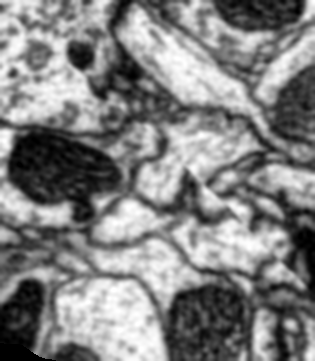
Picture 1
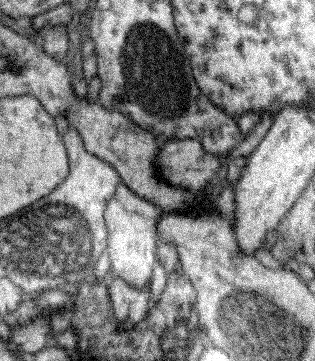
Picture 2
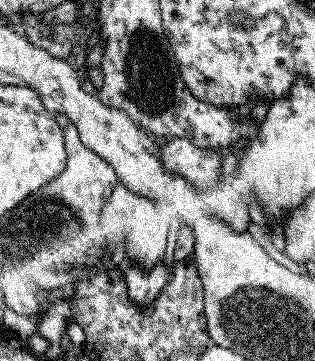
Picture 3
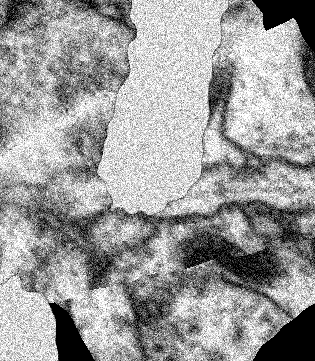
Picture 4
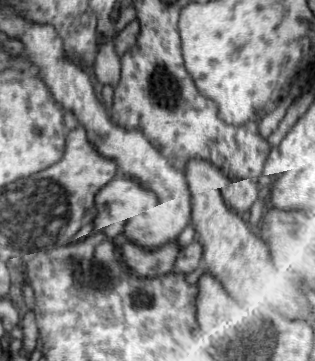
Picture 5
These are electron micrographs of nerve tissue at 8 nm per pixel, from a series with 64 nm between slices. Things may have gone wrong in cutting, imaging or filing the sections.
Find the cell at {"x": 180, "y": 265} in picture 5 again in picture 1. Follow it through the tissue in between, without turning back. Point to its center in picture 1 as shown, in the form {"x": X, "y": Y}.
{"x": 225, "y": 181}

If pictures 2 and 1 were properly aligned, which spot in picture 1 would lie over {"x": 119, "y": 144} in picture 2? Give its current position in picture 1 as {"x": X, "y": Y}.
{"x": 128, "y": 216}

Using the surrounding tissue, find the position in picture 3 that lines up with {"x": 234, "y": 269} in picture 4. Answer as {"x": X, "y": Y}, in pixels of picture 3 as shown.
{"x": 168, "y": 71}

